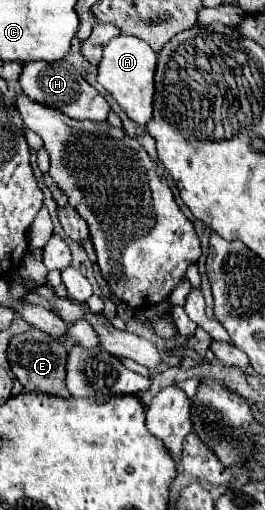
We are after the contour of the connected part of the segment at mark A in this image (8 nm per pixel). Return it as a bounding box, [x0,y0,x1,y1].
[97,36,157,124]

